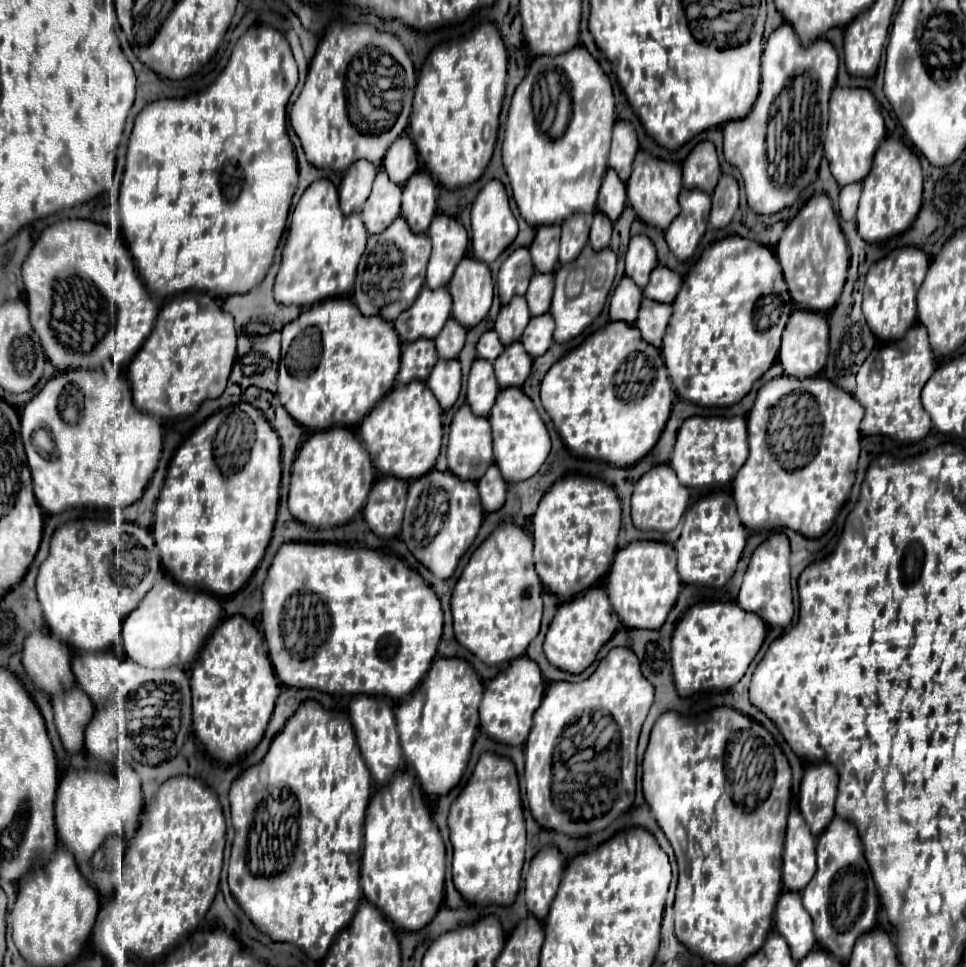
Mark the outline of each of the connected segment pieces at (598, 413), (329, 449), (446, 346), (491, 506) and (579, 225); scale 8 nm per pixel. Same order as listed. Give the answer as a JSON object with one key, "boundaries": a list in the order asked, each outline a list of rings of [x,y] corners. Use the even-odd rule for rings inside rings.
{"boundaries":[[[[618,320],[608,322],[604,328],[590,334],[580,346],[566,352],[546,372],[540,396],[546,412],[554,420],[558,434],[572,450],[572,454],[604,460],[624,468],[632,466],[656,444],[670,416],[674,390],[660,350],[656,346],[648,346],[648,342],[640,338],[640,330],[636,330],[636,326]],[[634,350],[646,352],[646,356],[654,356],[656,368],[648,358],[644,358],[644,354],[630,354]],[[612,374],[616,390],[612,386]]],[[[350,428],[318,430],[300,448],[292,464],[288,508],[292,516],[314,528],[328,528],[346,524],[366,502],[374,482],[374,466],[360,436]]],[[[452,316],[448,318],[448,322],[444,324],[442,332],[436,336],[436,350],[438,356],[442,360],[450,360],[450,358],[458,358],[462,346],[466,340],[466,328],[460,326],[460,322],[456,322]]],[[[492,464],[484,478],[480,478],[478,482],[478,490],[480,490],[480,500],[486,512],[494,512],[504,504],[506,498],[506,482],[498,470],[496,464]]],[[[568,218],[562,222],[560,238],[560,264],[572,262],[588,242],[588,218]]]]}

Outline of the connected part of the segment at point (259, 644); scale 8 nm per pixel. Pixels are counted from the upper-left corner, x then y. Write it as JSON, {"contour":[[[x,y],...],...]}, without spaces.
{"contour":[[[242,614],[228,616],[204,644],[190,674],[194,734],[206,746],[208,754],[232,762],[252,752],[264,736],[274,702],[280,694],[280,684],[258,628]]]}

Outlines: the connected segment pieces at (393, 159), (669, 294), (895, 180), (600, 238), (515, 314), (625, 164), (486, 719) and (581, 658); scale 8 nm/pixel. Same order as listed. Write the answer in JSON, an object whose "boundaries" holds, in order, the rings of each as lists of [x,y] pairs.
{"boundaries":[[[[406,134],[396,138],[396,142],[388,148],[382,166],[388,172],[390,180],[400,186],[420,168],[416,146],[412,146],[412,140]]],[[[658,264],[656,270],[652,270],[652,278],[648,286],[644,288],[644,296],[658,302],[672,302],[678,294],[680,284],[682,284],[682,276],[678,272]]],[[[886,136],[878,146],[872,162],[872,170],[862,180],[862,196],[858,204],[858,232],[866,242],[882,242],[910,228],[922,198],[922,166],[916,152],[900,138]]],[[[596,212],[590,224],[590,246],[594,250],[606,248],[610,244],[610,234],[612,234],[612,220],[604,212]]],[[[516,296],[508,304],[504,304],[500,308],[496,324],[494,324],[494,330],[500,336],[500,342],[504,346],[508,346],[508,344],[520,340],[528,320],[530,320],[530,312],[528,312],[524,296]]],[[[618,120],[612,132],[612,148],[610,148],[608,164],[618,172],[618,176],[624,182],[632,172],[632,162],[636,152],[638,152],[638,140],[632,124],[626,120]]],[[[524,656],[524,658],[516,658],[516,662],[510,662],[506,670],[502,670],[484,684],[484,698],[480,704],[482,732],[504,744],[522,746],[532,726],[532,714],[540,706],[540,700],[544,696],[544,688],[546,688],[544,678],[536,662],[532,662],[532,658]]],[[[592,586],[584,590],[584,594],[576,594],[576,598],[558,606],[558,612],[546,632],[544,654],[556,668],[578,674],[594,662],[600,646],[608,642],[618,628],[620,618],[616,618],[616,612],[608,602],[606,590],[602,586]]]]}

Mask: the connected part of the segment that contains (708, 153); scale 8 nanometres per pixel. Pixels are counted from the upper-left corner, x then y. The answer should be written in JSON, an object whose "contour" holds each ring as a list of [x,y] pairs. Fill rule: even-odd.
{"contour":[[[710,140],[698,142],[688,154],[688,158],[682,162],[682,184],[686,188],[698,188],[712,194],[718,178],[720,162],[716,146]]]}

